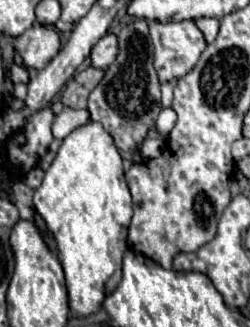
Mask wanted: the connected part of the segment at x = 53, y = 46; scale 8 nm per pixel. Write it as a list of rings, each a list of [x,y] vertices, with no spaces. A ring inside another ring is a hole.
[[[32,24],[22,36],[16,38],[16,52],[20,54],[26,68],[42,70],[58,54],[60,38],[52,26]]]

